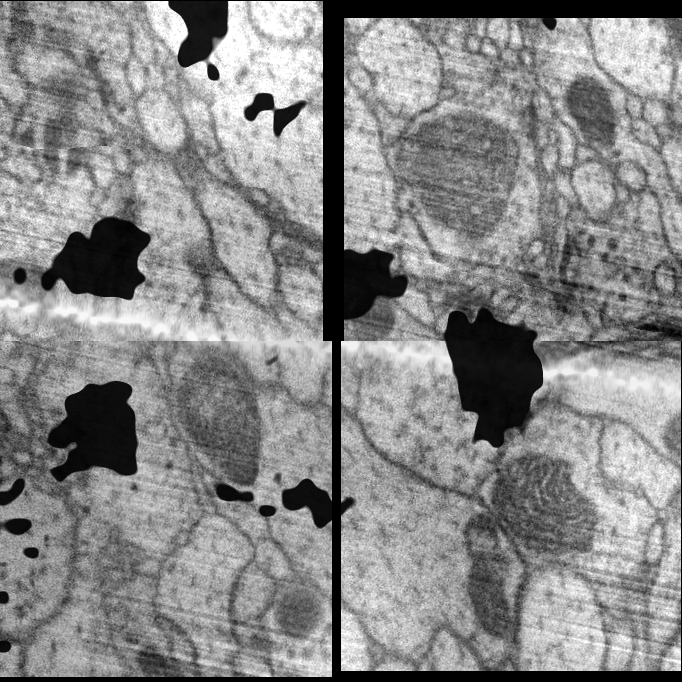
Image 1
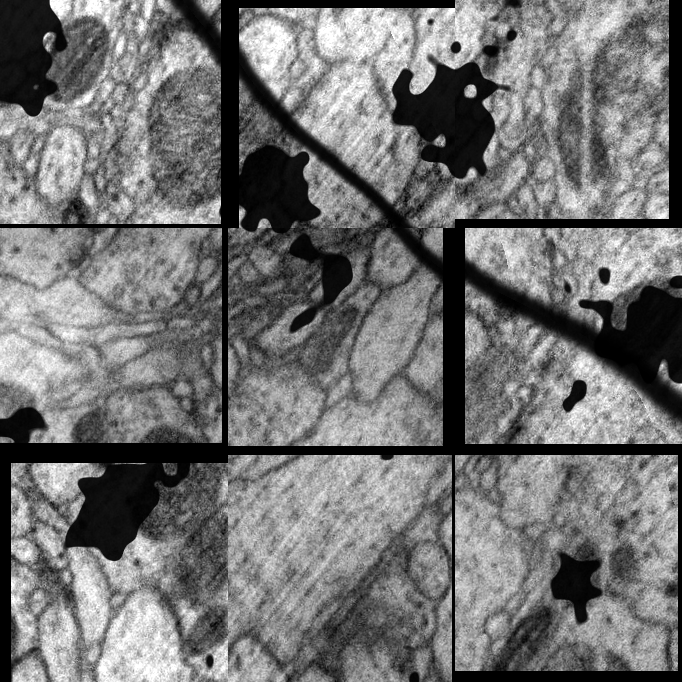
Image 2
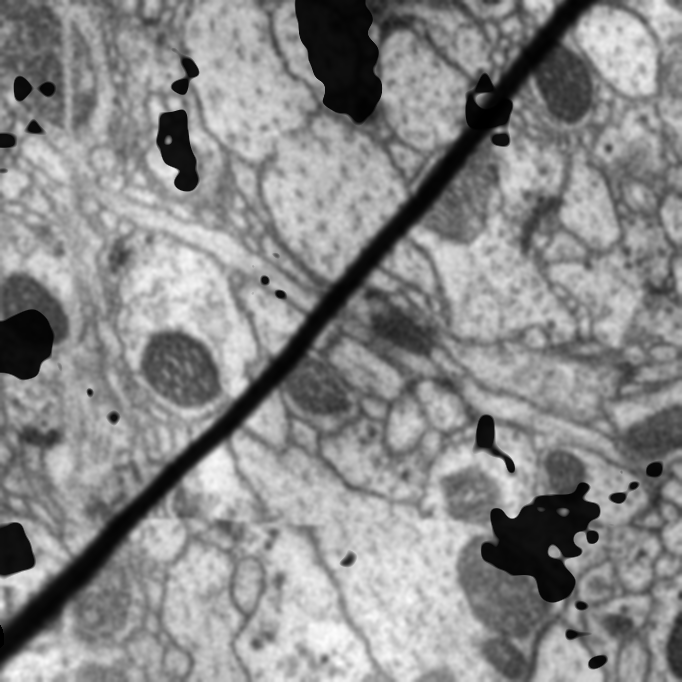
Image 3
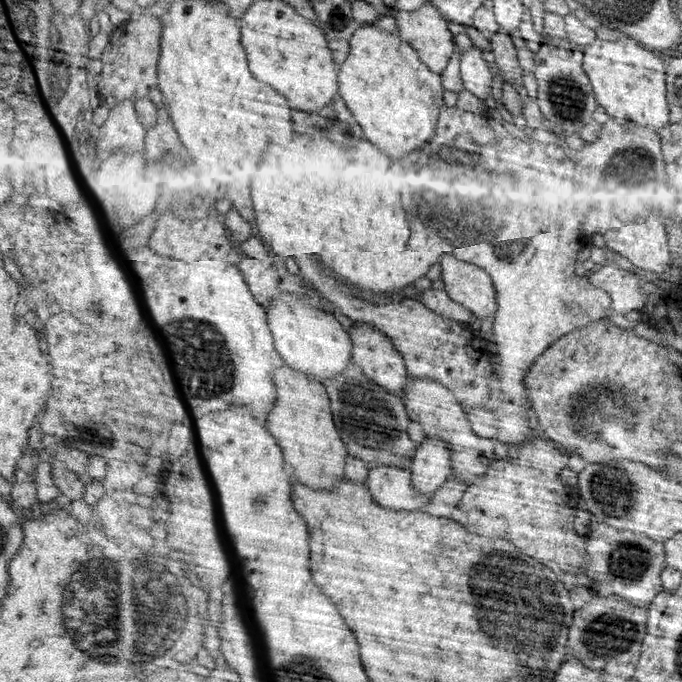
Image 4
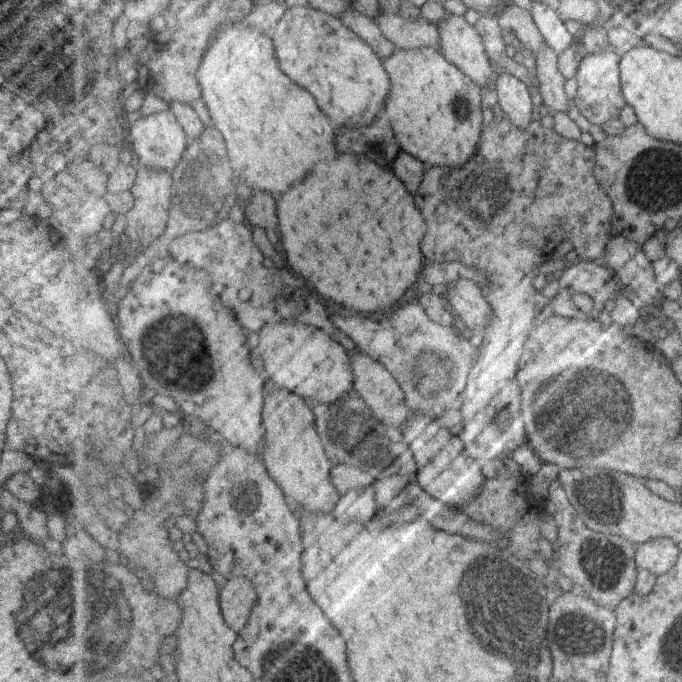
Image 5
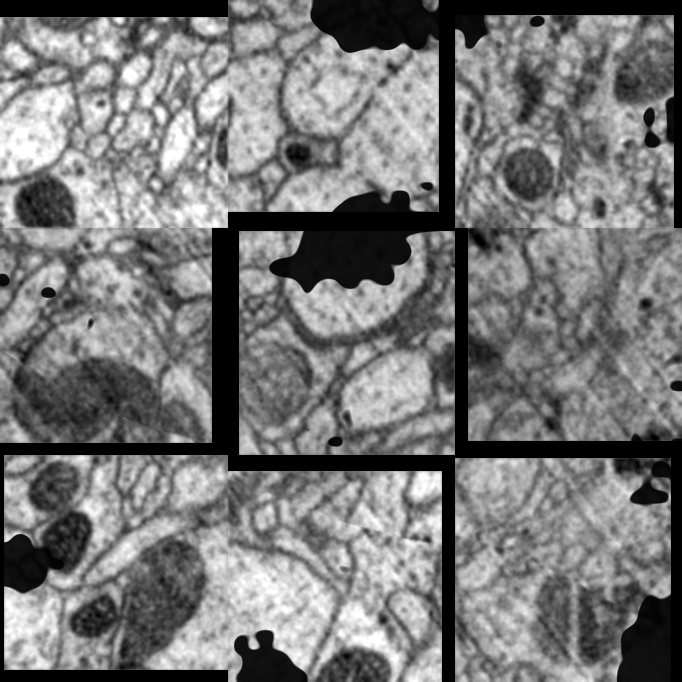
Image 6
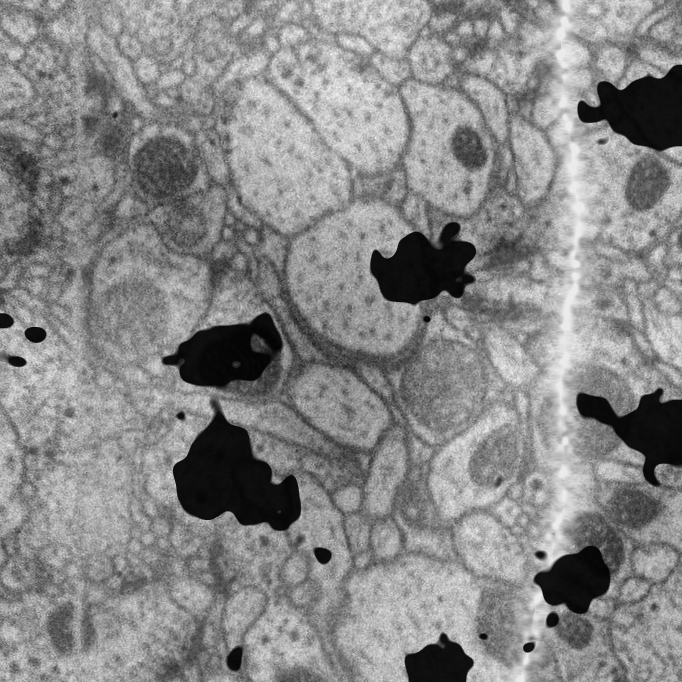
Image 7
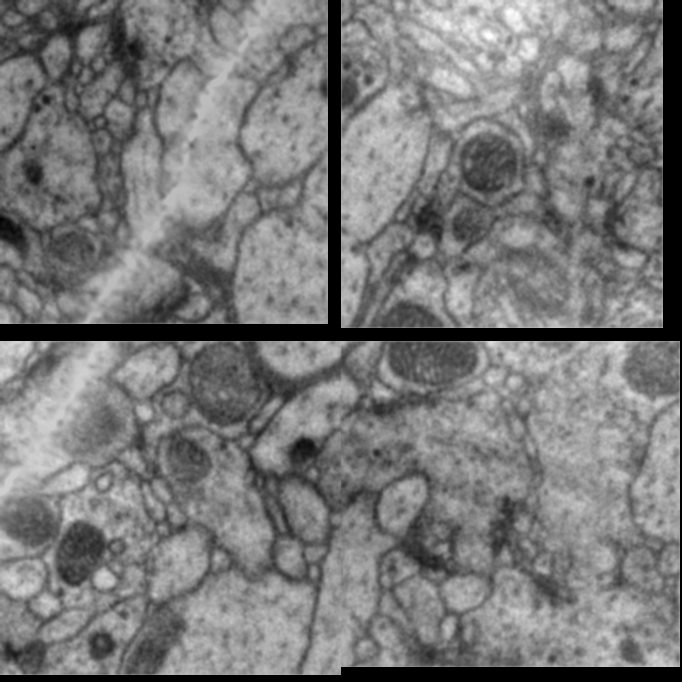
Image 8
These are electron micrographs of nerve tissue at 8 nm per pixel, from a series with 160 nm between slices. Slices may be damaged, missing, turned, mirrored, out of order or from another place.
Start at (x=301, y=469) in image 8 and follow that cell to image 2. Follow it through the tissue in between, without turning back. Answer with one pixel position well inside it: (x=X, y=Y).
(x=392, y=253)

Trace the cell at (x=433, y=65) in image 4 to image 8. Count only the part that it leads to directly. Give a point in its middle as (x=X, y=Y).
(x=174, y=93)

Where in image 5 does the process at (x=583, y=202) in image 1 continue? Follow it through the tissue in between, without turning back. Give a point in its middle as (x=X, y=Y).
(x=636, y=272)

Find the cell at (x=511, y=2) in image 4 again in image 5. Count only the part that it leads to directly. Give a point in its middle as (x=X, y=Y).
(x=548, y=21)

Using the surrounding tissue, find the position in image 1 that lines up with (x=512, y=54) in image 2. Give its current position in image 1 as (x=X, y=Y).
(x=116, y=32)

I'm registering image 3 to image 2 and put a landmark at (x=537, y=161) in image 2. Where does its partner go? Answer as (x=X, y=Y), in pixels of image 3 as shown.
(x=120, y=148)

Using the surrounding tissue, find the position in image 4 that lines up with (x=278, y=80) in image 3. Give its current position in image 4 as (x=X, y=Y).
(x=246, y=72)

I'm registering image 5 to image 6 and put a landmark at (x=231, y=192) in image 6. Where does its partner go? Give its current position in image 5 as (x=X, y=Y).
(x=452, y=201)

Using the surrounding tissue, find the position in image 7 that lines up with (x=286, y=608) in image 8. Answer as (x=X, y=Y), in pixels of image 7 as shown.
(x=387, y=613)

